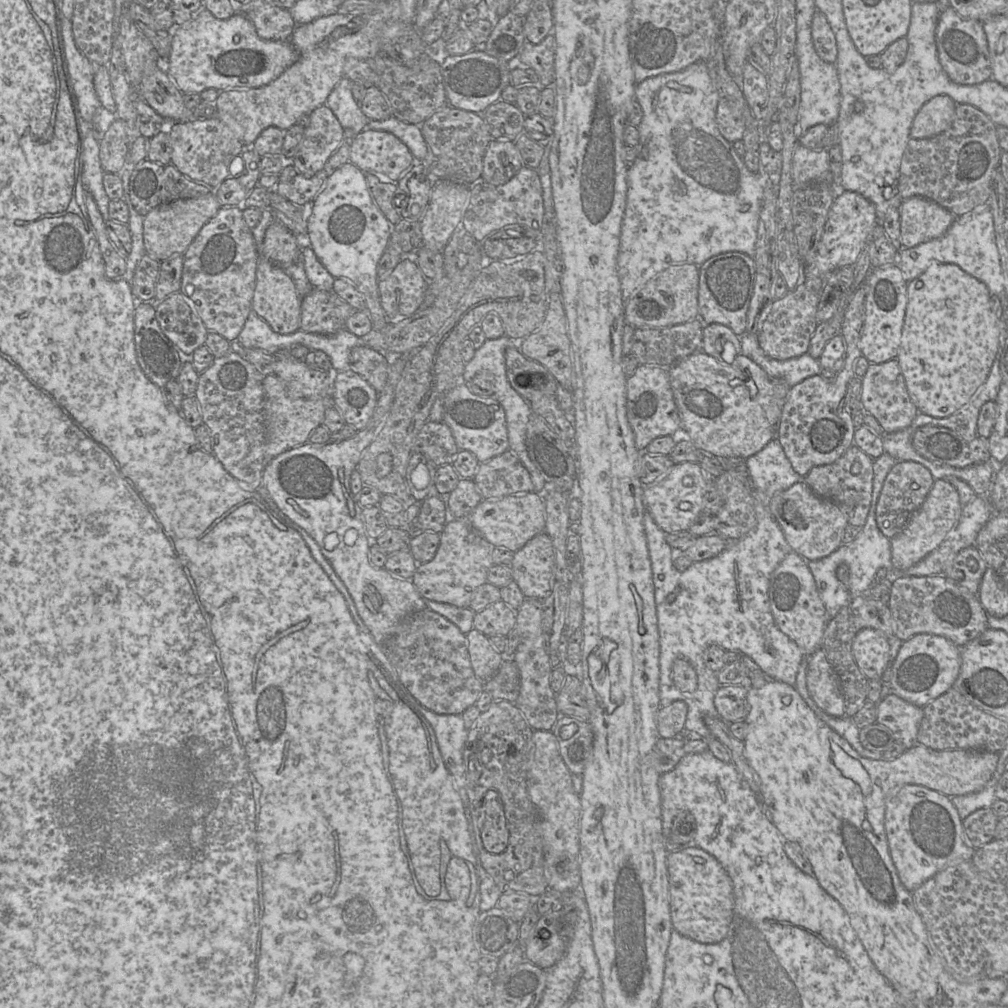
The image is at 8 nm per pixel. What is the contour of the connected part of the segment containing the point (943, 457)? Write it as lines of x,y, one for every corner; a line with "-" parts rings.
933,425
916,429
912,444
922,457
960,469
985,463
991,457
987,438
977,436
968,442
948,428

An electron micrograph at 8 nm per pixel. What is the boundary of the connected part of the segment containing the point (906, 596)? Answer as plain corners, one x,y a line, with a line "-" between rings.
897,574
887,596
888,606
895,621
895,636
902,641
916,634
929,633
943,636
961,648
989,628
988,614
978,596
944,574

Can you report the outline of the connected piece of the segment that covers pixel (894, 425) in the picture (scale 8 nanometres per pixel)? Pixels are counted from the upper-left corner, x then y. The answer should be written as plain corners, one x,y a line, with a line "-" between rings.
896,359
881,364
869,364
866,374
862,378
860,401
864,411
875,417
886,434
909,427
919,413
910,399
903,374

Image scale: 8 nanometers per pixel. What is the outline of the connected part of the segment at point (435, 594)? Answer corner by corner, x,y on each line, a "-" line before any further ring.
469,517
450,518
440,533
440,544
432,560
418,564
410,579
425,600
469,608
475,590
487,582
492,567
493,546
472,525

